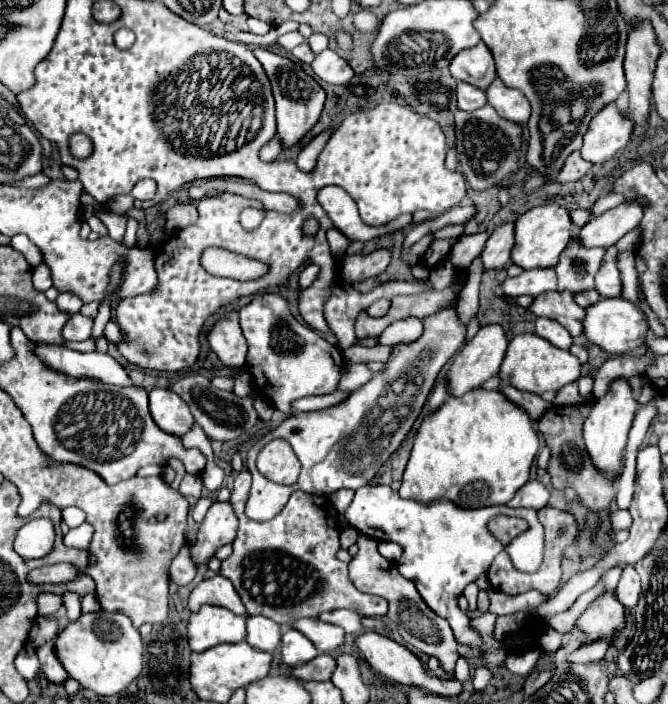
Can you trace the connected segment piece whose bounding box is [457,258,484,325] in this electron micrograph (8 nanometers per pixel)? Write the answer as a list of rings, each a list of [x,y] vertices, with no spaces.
[[[479,258],[475,259],[467,269],[468,277],[459,294],[457,313],[460,321],[467,325],[476,317],[479,308],[479,287],[483,274],[483,264]]]

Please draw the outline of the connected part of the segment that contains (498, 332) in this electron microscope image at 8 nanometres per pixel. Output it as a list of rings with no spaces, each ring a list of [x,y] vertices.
[[[488,323],[484,327],[480,327],[480,331],[462,347],[462,351],[454,357],[454,363],[448,369],[448,385],[450,385],[450,393],[460,397],[470,389],[480,387],[484,381],[488,381],[490,377],[494,377],[502,365],[504,353],[508,347],[508,339],[504,333],[504,327],[498,323]]]

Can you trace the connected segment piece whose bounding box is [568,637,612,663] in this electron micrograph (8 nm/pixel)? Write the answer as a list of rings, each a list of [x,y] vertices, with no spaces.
[[[607,637],[594,644],[587,645],[583,648],[574,651],[572,655],[568,655],[568,661],[570,663],[590,663],[590,661],[596,661],[602,659],[610,647],[612,639]]]

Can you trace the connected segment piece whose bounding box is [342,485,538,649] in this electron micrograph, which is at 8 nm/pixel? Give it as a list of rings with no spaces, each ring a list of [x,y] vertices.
[[[366,485],[366,487],[356,489],[356,495],[350,507],[342,513],[342,517],[362,535],[370,533],[374,539],[394,541],[402,545],[404,553],[398,563],[398,571],[406,579],[414,581],[426,605],[436,615],[444,617],[450,623],[454,637],[460,645],[478,649],[480,645],[486,647],[486,643],[482,641],[482,635],[470,627],[470,617],[460,611],[458,597],[462,595],[466,583],[486,573],[494,557],[500,551],[506,551],[506,545],[494,539],[486,529],[488,519],[500,513],[510,515],[510,517],[522,517],[528,523],[538,523],[534,509],[510,509],[506,505],[462,509],[462,507],[456,507],[448,499],[420,503],[414,499],[402,499],[388,485]]]

